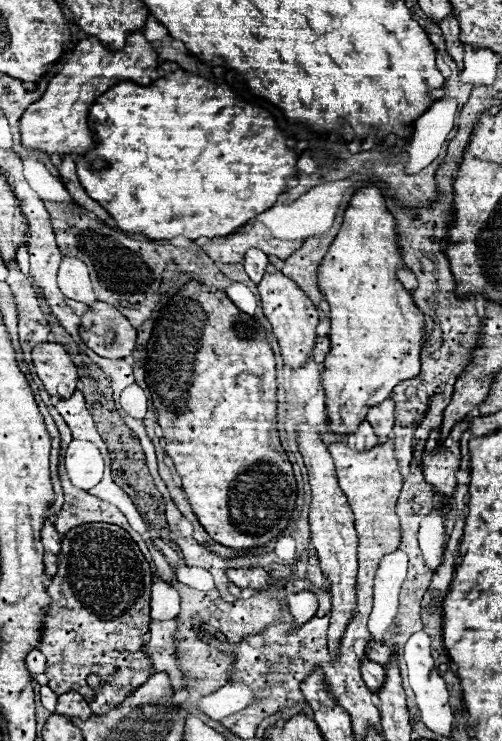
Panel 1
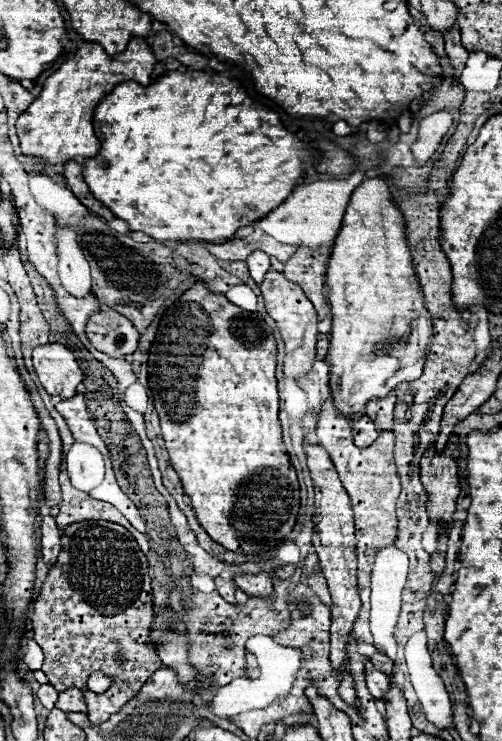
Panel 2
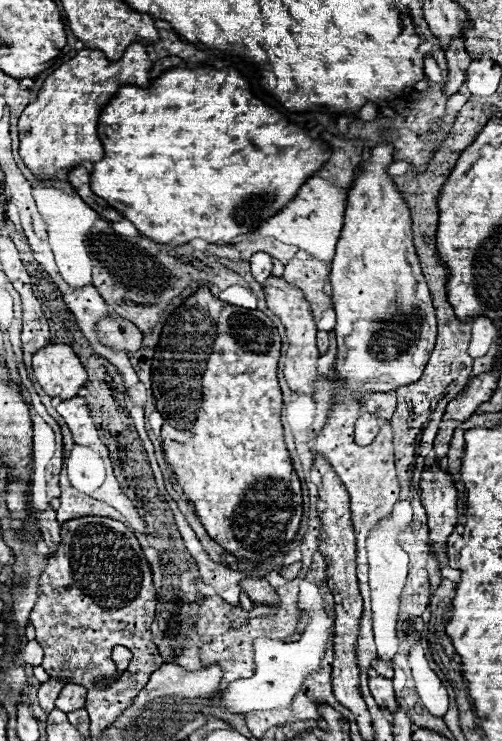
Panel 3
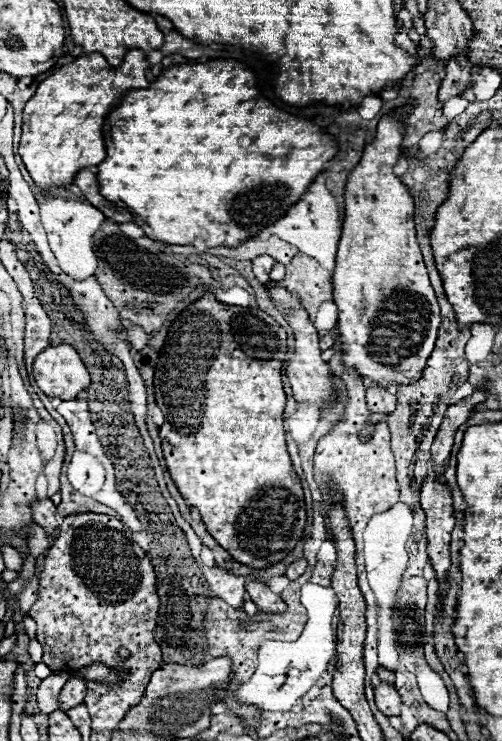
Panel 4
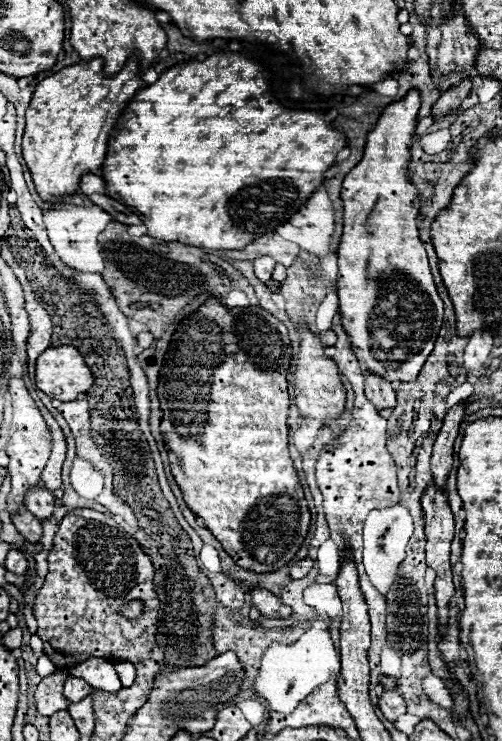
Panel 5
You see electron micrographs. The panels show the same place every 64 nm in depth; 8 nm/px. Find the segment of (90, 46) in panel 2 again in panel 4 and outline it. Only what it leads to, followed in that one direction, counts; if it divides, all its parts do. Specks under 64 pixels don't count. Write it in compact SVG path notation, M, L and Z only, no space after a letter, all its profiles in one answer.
M130 50L124 56L124 62L120 68L110 68L106 58L102 54L82 54L74 62L62 66L56 70L52 76L48 76L44 82L40 82L36 94L32 100L28 100L24 108L24 122L22 122L22 140L20 140L20 156L34 178L36 186L40 190L54 190L54 188L68 188L74 184L74 176L90 166L98 166L104 156L104 138L102 138L102 128L106 122L108 112L112 112L112 106L118 104L118 100L124 98L124 94L132 88L148 88L146 72L148 70L148 60L144 52Z

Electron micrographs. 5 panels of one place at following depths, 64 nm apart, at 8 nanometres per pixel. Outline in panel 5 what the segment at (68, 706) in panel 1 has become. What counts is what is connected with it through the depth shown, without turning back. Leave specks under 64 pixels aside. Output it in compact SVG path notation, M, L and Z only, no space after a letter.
M68 676L68 678L66 678L66 682L64 682L64 696L66 696L72 704L80 702L80 700L82 700L82 698L86 698L90 692L92 692L92 686L90 686L90 684L86 684L82 678Z

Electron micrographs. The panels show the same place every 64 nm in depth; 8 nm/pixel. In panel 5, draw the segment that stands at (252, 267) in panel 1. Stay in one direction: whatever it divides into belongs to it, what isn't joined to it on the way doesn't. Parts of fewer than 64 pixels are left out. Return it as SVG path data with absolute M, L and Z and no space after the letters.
M260 256L260 258L254 260L254 272L256 272L256 276L258 276L262 282L266 282L266 280L272 278L274 266L276 266L276 262L274 262L270 256Z

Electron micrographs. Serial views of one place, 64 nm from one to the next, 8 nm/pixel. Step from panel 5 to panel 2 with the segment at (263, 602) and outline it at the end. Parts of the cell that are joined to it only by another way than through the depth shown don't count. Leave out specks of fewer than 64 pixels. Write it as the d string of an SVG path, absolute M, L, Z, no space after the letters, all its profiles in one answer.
M266 572L256 574L256 576L248 576L248 574L236 576L234 582L236 582L236 586L238 586L240 590L244 590L248 596L266 598L266 596L270 596L270 594L274 592L274 588L272 588L272 578L270 578L270 574L266 574Z

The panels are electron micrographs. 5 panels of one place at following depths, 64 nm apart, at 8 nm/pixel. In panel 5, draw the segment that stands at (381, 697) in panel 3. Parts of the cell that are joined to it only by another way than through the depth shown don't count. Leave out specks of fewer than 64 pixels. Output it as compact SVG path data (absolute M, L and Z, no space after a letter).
M392 690L392 692L384 692L384 694L380 696L378 706L380 706L382 714L384 714L384 716L386 716L392 724L396 722L396 718L398 718L398 716L406 714L406 704L404 704L404 698L402 698L396 690Z

